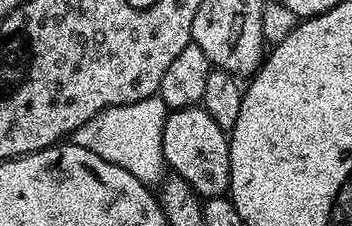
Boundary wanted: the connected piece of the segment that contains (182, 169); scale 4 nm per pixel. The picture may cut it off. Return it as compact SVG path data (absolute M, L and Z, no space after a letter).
M175 108L167 115L162 131L162 159L175 175L184 178L193 186L199 197L226 196L229 193L230 141L224 129L212 122L212 114L208 114L205 108Z

